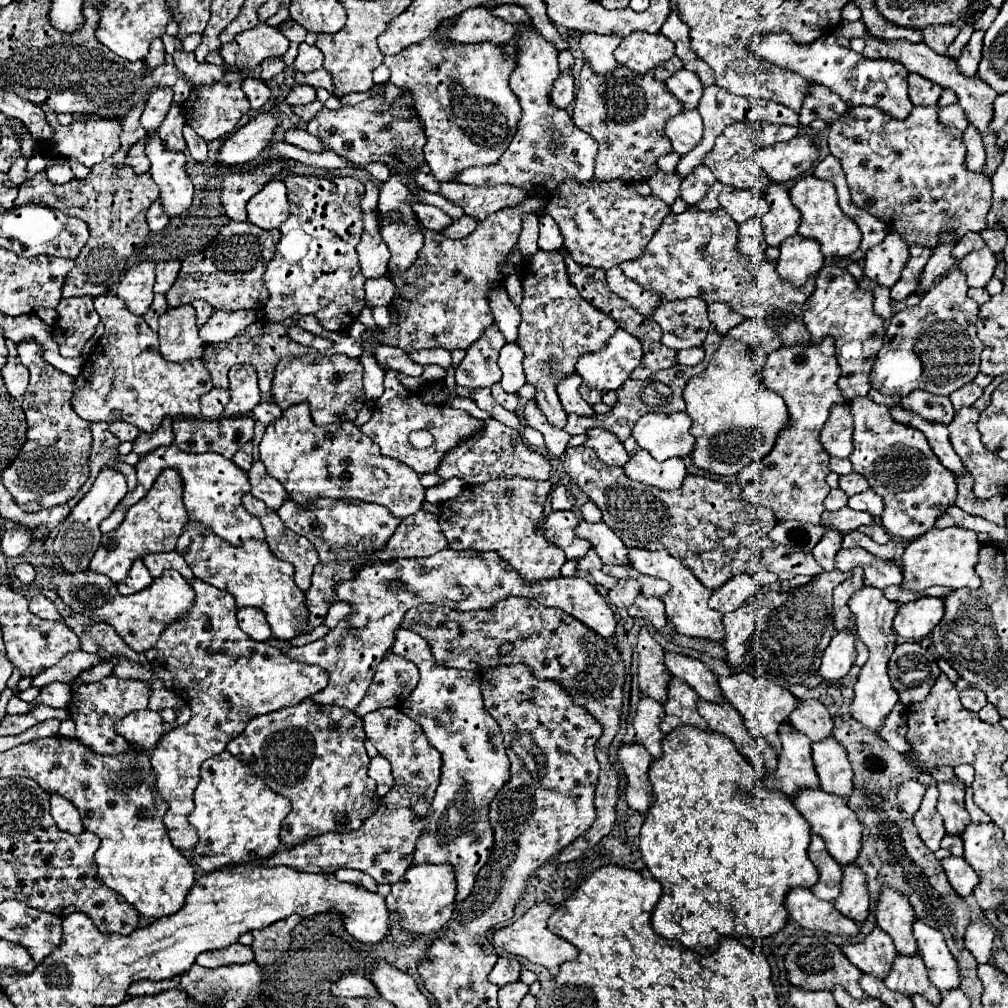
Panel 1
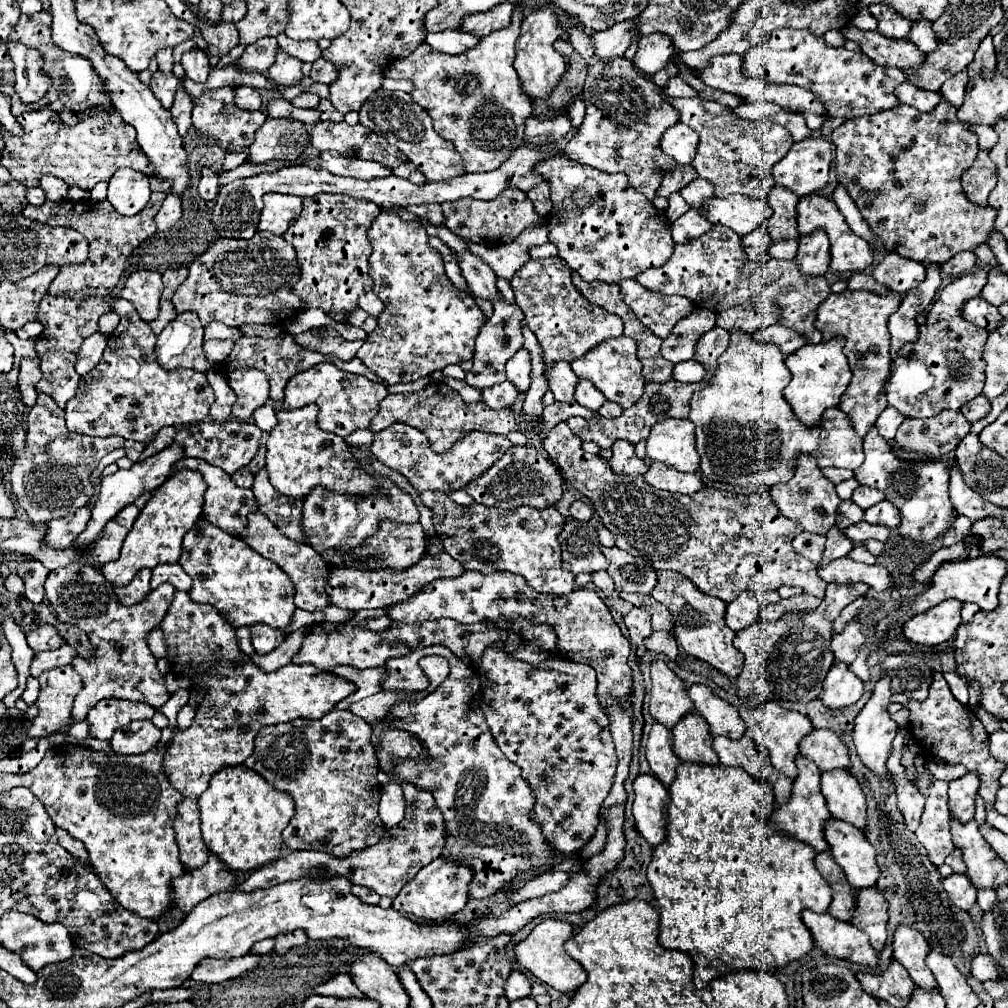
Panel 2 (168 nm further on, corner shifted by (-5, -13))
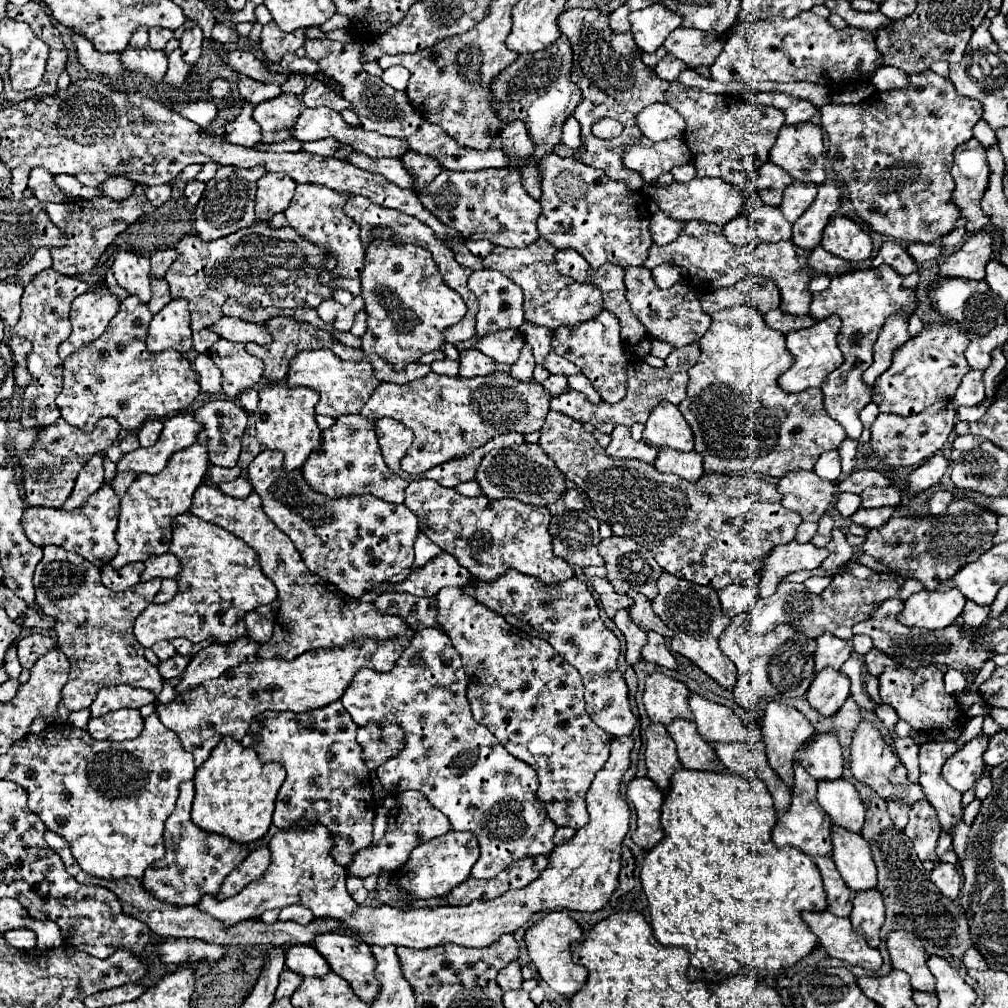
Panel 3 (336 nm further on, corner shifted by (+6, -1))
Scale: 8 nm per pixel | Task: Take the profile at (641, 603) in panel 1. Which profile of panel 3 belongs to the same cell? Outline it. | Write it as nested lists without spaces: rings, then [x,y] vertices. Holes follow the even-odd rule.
[[[647,632],[647,636],[649,638],[647,638],[647,644],[641,650],[641,656],[647,662],[655,662],[655,664],[659,664],[663,668],[675,668],[677,662],[673,658],[671,650],[667,648],[667,640],[657,632]]]

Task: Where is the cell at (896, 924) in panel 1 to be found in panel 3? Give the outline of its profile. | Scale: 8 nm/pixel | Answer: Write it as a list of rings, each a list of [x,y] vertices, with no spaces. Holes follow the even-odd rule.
[[[893,930],[887,936],[887,950],[893,962],[891,966],[907,972],[911,976],[911,986],[915,990],[923,990],[923,992],[935,990],[935,978],[925,964],[927,960],[925,948],[913,934],[905,930]]]

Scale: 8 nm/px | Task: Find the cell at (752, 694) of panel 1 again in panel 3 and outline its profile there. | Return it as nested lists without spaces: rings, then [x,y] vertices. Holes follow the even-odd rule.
[[[769,702],[763,714],[763,720],[759,724],[763,740],[767,744],[767,760],[769,766],[779,774],[779,778],[787,784],[793,786],[793,754],[797,748],[801,748],[805,742],[809,742],[815,734],[811,722],[795,708],[787,706],[787,704],[779,704],[779,702]]]

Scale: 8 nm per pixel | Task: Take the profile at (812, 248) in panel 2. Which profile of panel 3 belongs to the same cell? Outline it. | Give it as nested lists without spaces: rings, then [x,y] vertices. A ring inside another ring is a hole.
[[[827,180],[819,186],[819,194],[817,194],[815,202],[793,224],[793,238],[791,240],[795,246],[811,252],[813,248],[817,248],[821,244],[823,228],[835,216],[835,212],[839,208],[839,198],[841,198],[841,192],[835,186],[835,182]]]

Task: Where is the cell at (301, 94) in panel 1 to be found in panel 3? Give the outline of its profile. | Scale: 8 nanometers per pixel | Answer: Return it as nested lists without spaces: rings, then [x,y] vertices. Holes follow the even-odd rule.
[[[291,74],[289,80],[281,86],[281,90],[283,90],[285,94],[297,94],[297,96],[301,96],[303,90],[305,90],[305,80],[303,80],[303,76],[301,76],[301,74]]]

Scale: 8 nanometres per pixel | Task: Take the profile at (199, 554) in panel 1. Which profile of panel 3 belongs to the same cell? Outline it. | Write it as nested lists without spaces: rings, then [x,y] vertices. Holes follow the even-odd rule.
[[[191,512],[175,518],[169,552],[181,562],[181,572],[177,574],[179,594],[167,604],[147,606],[135,618],[133,634],[145,648],[179,636],[193,644],[205,638],[213,638],[213,642],[231,642],[233,638],[248,636],[245,614],[257,606],[271,604],[277,598],[277,588],[263,574],[257,552],[241,538]]]

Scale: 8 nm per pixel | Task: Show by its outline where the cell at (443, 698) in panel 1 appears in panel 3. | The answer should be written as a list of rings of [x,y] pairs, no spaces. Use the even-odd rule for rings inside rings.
[[[427,628],[415,632],[407,648],[401,650],[401,656],[395,662],[393,670],[389,672],[361,668],[341,696],[341,702],[357,726],[387,720],[403,728],[403,748],[397,756],[377,768],[377,778],[391,794],[403,792],[407,788],[417,788],[449,818],[451,830],[473,832],[481,850],[479,860],[471,870],[473,878],[495,878],[501,870],[505,870],[519,858],[549,856],[553,852],[553,834],[557,826],[549,820],[543,804],[535,796],[539,786],[537,774],[523,760],[511,756],[485,726],[473,720],[467,700],[467,676],[461,666],[461,656],[457,654],[457,650],[453,650],[453,644],[443,630]],[[415,654],[421,654],[423,666],[409,664]]]

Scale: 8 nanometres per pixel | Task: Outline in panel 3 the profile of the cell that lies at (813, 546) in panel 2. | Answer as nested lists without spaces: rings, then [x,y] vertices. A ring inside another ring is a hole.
[[[801,522],[799,528],[797,528],[797,536],[795,536],[795,540],[801,542],[801,544],[811,542],[811,538],[815,536],[815,532],[817,532],[817,524],[813,524],[813,522]]]

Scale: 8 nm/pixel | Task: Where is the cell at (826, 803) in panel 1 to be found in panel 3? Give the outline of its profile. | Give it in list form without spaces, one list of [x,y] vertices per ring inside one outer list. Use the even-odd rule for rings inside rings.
[[[831,826],[831,842],[833,842],[833,862],[845,880],[845,884],[853,890],[871,890],[877,886],[877,868],[873,864],[867,842],[861,834],[851,832],[841,826]]]

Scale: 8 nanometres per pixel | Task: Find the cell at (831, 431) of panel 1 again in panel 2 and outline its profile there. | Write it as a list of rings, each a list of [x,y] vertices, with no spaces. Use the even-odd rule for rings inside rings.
[[[732,330],[730,346],[718,358],[718,368],[706,388],[692,394],[690,400],[690,420],[696,426],[696,450],[702,458],[700,472],[712,482],[724,482],[730,486],[774,486],[784,484],[792,478],[796,468],[796,458],[806,454],[814,456],[820,468],[836,466],[856,470],[864,462],[862,440],[852,428],[850,418],[842,414],[840,408],[828,408],[818,426],[800,424],[794,416],[790,404],[784,400],[782,390],[790,382],[790,370],[784,366],[784,354],[772,344],[762,344],[754,340],[754,334]]]

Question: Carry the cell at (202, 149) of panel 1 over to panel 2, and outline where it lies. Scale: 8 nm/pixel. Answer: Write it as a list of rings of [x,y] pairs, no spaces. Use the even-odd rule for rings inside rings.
[[[208,168],[202,170],[200,182],[198,182],[198,194],[204,200],[214,200],[218,194],[218,176]]]

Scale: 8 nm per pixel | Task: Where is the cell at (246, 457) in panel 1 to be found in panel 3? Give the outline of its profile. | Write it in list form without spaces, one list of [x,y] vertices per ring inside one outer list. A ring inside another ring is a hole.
[[[211,466],[209,468],[209,478],[213,482],[229,482],[229,480],[235,480],[241,476],[241,470],[239,466],[233,466],[233,468],[221,468],[221,466]]]

